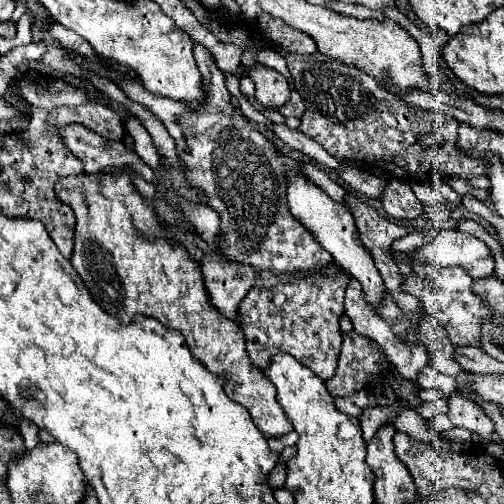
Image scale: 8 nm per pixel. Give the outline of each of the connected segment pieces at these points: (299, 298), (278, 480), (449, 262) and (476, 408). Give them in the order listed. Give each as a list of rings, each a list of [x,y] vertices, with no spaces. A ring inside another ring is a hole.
[[[341,274],[337,278],[307,278],[291,284],[279,284],[271,290],[249,290],[239,304],[239,322],[251,362],[263,370],[269,366],[273,354],[285,352],[301,364],[307,364],[307,368],[311,368],[321,380],[329,380],[337,370],[341,348],[339,318],[345,312],[343,298],[347,284],[347,274]]]
[[[277,464],[275,466],[275,470],[267,476],[267,486],[269,488],[281,488],[283,484],[285,484],[285,476],[287,476],[287,472],[285,472],[285,464]]]
[[[439,230],[439,236],[433,242],[417,248],[415,252],[411,252],[407,256],[407,264],[411,268],[415,268],[415,266],[427,266],[427,264],[437,264],[439,268],[445,268],[445,266],[461,266],[475,280],[487,278],[495,270],[495,258],[493,258],[491,248],[483,240],[475,238],[469,232],[461,232],[461,230]]]
[[[459,394],[449,396],[449,410],[447,410],[449,420],[453,422],[453,426],[465,428],[477,436],[481,436],[481,440],[485,444],[493,444],[493,422],[485,416],[483,408]]]

